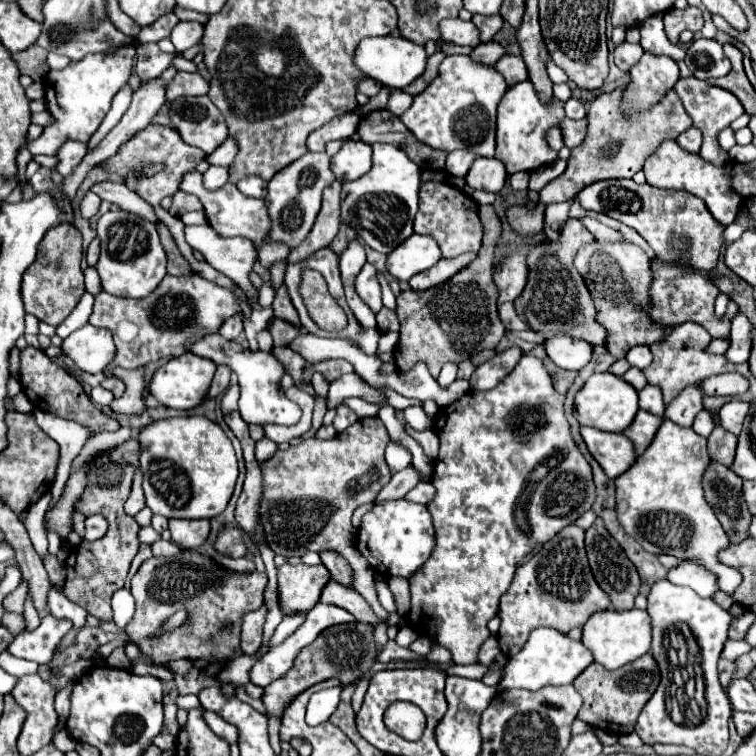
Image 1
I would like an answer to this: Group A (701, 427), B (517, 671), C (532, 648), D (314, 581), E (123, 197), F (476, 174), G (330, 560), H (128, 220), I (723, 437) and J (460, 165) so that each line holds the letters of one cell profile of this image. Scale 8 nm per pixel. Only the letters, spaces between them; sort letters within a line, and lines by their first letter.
A
B C
D
E
F
G
H
I
J

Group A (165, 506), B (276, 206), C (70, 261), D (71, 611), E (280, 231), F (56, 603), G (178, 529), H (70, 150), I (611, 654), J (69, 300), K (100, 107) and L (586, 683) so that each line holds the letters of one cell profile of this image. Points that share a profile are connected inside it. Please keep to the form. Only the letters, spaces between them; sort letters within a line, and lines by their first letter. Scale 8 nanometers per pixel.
A
B E
C J
D F
G
H
I
K
L

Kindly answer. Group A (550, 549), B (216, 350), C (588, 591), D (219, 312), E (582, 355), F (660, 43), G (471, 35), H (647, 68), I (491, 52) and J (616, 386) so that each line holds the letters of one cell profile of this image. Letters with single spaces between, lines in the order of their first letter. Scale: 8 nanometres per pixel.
A C
B
D
E
F
G
H
I
J

